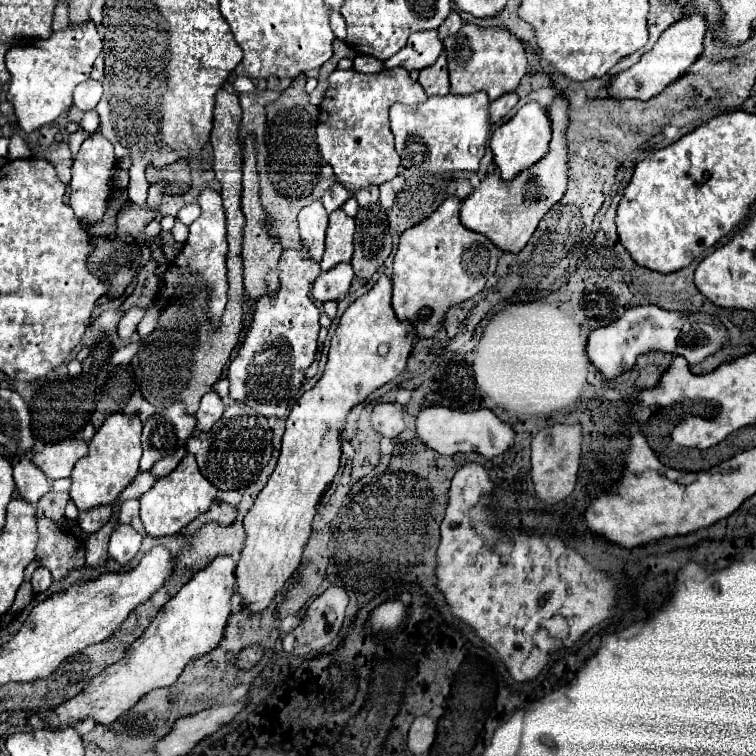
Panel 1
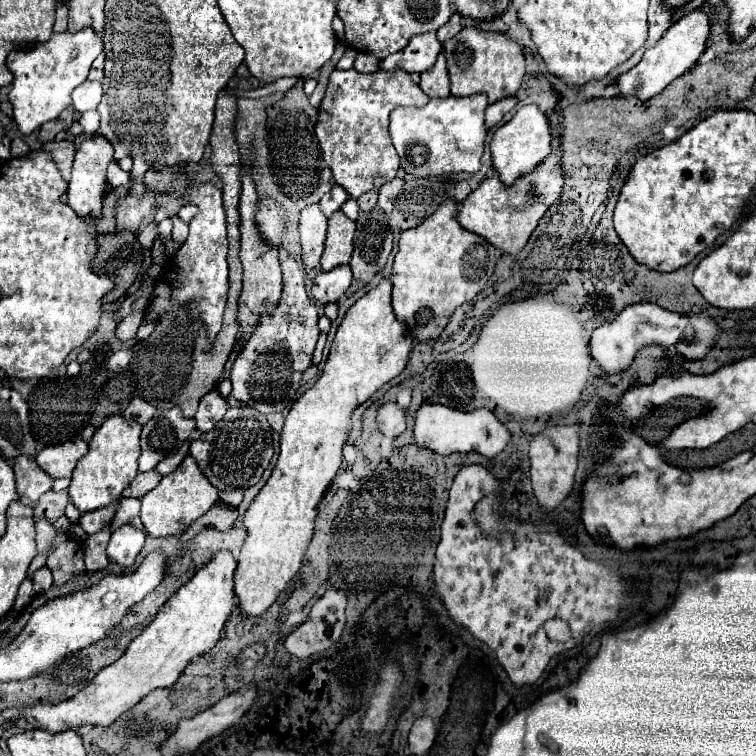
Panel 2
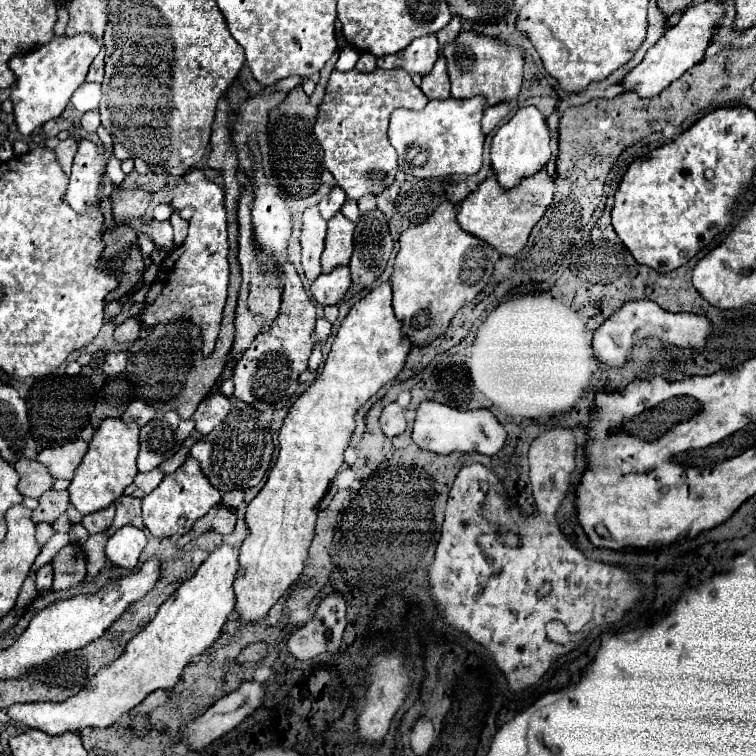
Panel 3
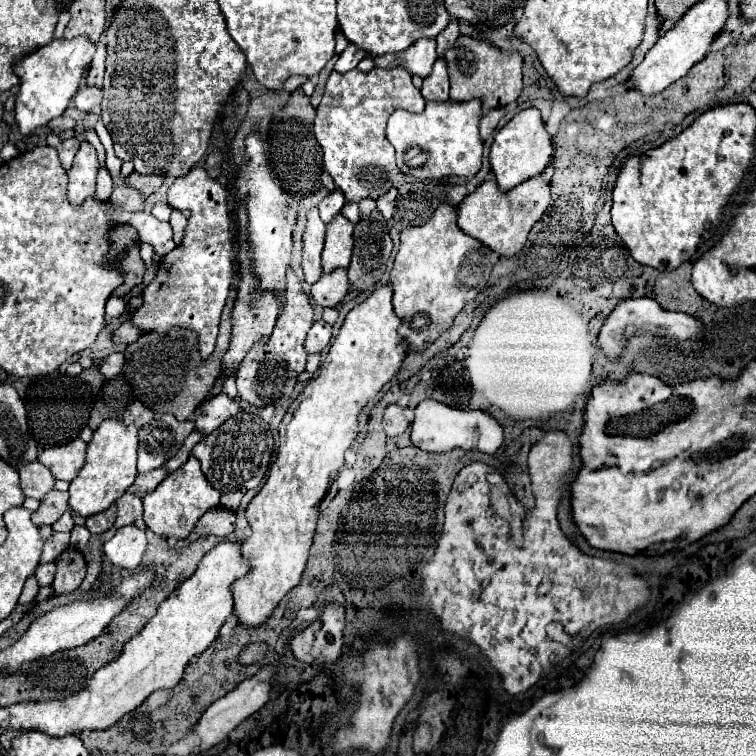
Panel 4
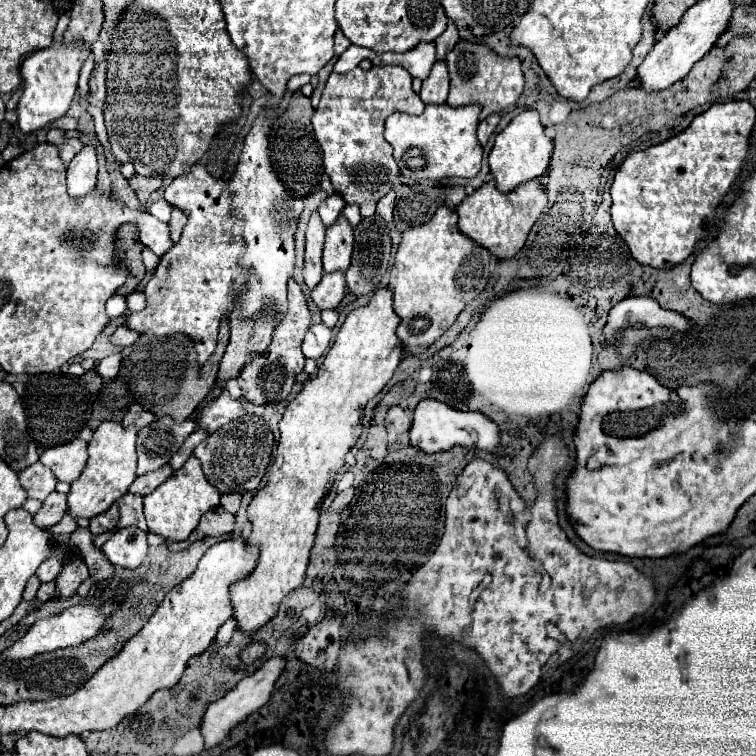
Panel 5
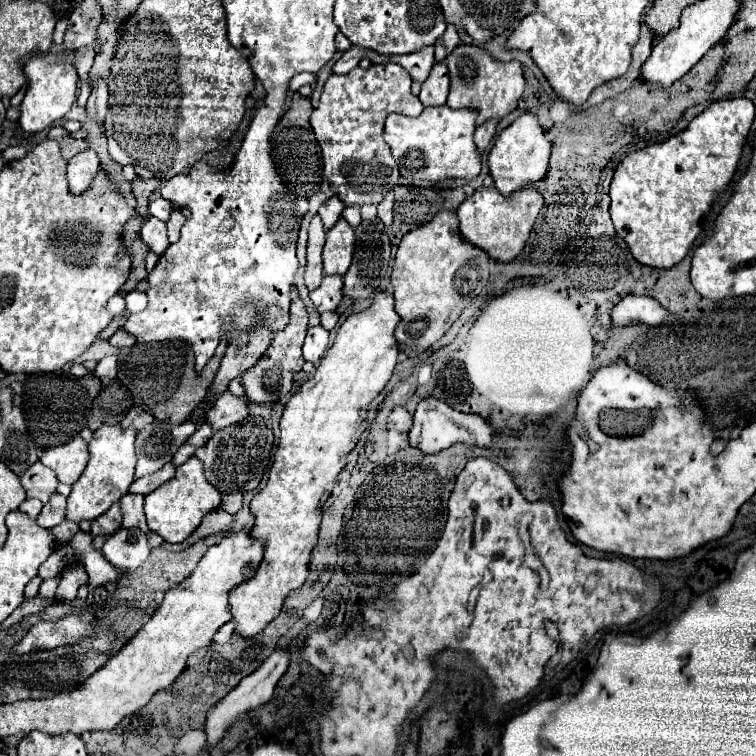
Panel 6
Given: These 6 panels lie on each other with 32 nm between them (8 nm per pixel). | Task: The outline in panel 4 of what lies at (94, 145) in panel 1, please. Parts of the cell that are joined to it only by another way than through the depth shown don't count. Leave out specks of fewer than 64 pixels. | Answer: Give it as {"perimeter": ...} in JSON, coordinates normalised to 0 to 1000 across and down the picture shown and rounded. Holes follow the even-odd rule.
{"perimeter":[[[108,188],[103,204],[98,206],[95,222],[90,225],[90,265],[106,272],[111,262],[124,259],[124,243],[130,230],[130,206],[122,190]]]}

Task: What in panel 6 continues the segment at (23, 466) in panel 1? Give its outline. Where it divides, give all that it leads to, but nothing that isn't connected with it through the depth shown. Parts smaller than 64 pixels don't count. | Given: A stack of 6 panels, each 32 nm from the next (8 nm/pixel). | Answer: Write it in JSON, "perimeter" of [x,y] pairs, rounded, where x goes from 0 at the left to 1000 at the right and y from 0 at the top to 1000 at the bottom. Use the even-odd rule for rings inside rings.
{"perimeter":[[[45,611],[29,630],[26,630],[29,646],[34,648],[37,659],[50,659],[58,667],[63,664],[66,653],[74,651],[77,643],[77,632],[71,627],[71,622],[66,622],[63,616],[58,616],[56,611]]]}

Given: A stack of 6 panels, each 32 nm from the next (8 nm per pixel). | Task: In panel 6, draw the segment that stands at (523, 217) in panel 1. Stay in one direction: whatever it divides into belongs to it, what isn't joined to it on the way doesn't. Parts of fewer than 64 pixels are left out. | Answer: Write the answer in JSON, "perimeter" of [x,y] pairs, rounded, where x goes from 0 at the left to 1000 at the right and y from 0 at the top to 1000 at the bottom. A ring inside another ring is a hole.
{"perimeter":[[[653,246],[630,251],[622,262],[616,262],[603,283],[608,291],[608,312],[638,328],[651,344],[656,347],[677,347],[696,325],[698,310],[720,272],[720,262],[706,246],[696,246],[685,254],[680,254],[675,262],[664,259]]]}

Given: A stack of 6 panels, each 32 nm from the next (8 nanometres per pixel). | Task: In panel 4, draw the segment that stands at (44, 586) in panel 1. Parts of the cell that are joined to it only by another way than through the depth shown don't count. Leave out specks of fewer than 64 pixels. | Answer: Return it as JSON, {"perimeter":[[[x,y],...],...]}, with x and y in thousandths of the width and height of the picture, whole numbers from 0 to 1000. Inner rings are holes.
{"perimeter":[[[69,741],[69,743],[61,743],[61,746],[53,746],[45,762],[50,765],[53,775],[63,775],[63,772],[69,772],[69,767],[71,767],[71,759],[74,759],[74,741]]]}

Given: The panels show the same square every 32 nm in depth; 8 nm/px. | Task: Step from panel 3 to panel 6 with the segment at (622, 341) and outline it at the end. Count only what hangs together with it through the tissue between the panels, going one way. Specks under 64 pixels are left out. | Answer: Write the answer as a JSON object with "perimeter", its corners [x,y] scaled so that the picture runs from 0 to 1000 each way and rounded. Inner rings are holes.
{"perimeter":[[[828,392],[810,410],[810,431],[825,431],[825,429],[836,429],[836,426],[852,426],[852,429],[865,431],[865,429],[876,429],[876,426],[889,429],[892,423],[873,405],[870,397],[857,394],[857,392]]]}

